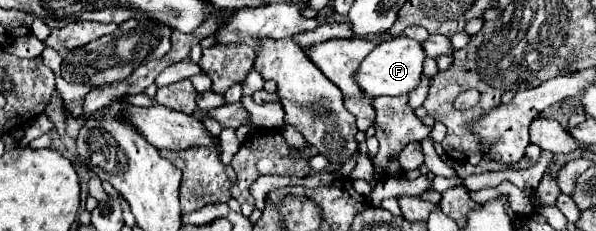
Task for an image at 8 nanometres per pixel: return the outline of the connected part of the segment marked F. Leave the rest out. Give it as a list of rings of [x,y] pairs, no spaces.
[[[405,35],[395,37],[391,41],[383,41],[379,43],[361,63],[359,71],[357,71],[357,83],[359,87],[371,95],[371,97],[381,97],[381,95],[407,95],[411,93],[419,81],[421,81],[421,73],[423,73],[423,63],[425,63],[425,55],[423,55],[423,45],[415,39],[409,39]]]

